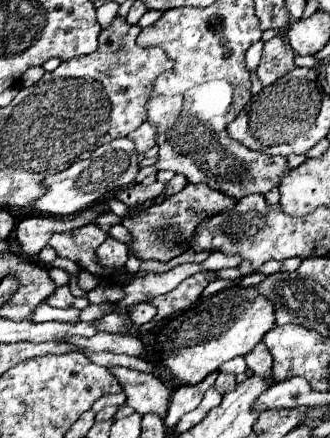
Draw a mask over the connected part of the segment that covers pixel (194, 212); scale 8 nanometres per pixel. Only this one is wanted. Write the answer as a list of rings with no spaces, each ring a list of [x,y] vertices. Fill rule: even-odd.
[[[187,184],[179,194],[173,194],[159,206],[151,206],[141,214],[129,216],[123,220],[123,226],[131,230],[133,234],[133,254],[139,258],[155,258],[155,260],[171,260],[177,254],[183,254],[189,250],[191,236],[195,232],[195,226],[199,224],[201,218],[227,212],[231,206],[235,206],[237,200],[211,190],[201,184]],[[161,230],[161,234],[159,234]]]

